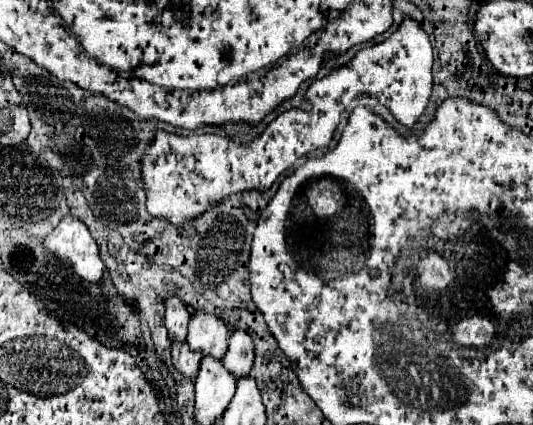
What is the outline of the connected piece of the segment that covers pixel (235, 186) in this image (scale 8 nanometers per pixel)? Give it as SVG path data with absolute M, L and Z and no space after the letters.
M404 16L390 38L374 44L370 52L358 52L352 62L314 80L304 94L304 100L310 104L308 110L290 108L278 114L252 142L236 142L232 136L220 134L180 136L156 130L140 160L148 214L170 224L186 224L194 222L232 194L250 190L266 192L276 178L300 158L330 144L342 112L360 96L376 98L402 126L412 130L430 102L432 62L434 56L428 34L414 18Z

